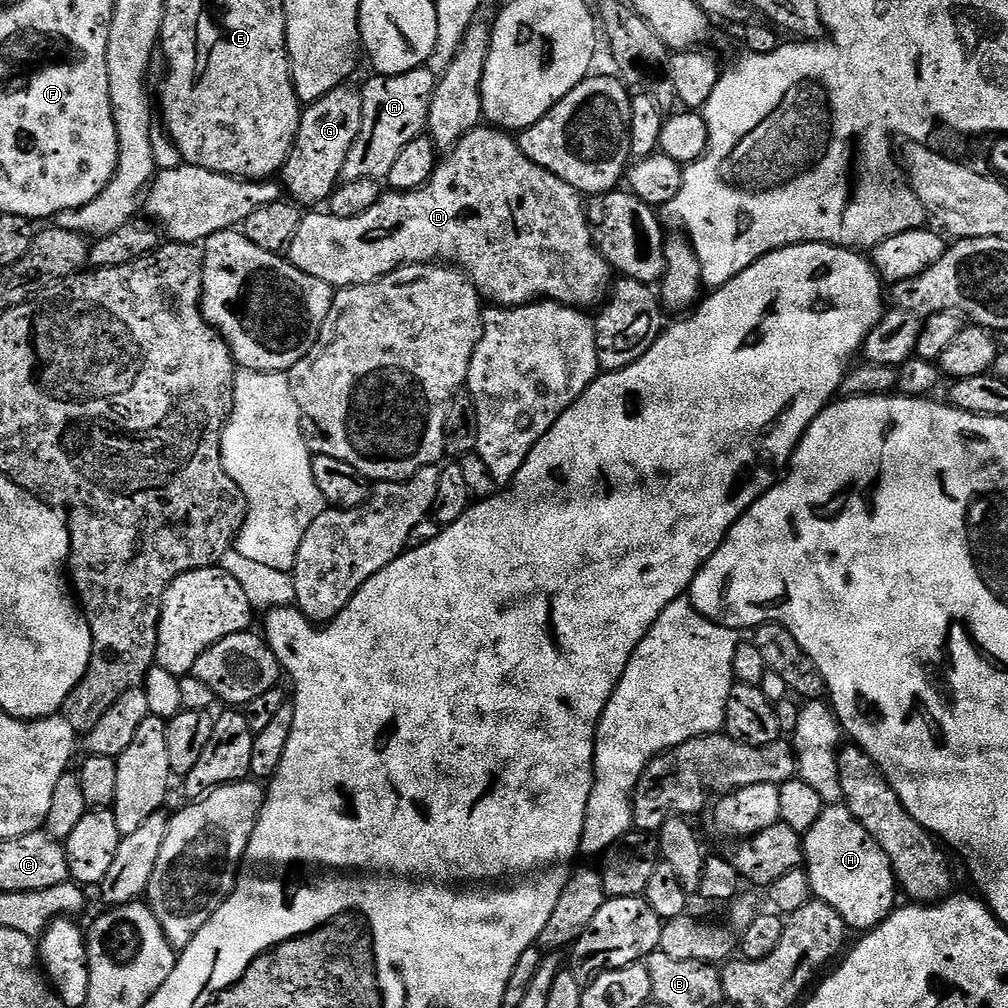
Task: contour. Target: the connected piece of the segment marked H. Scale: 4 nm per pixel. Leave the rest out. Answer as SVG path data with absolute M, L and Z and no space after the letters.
M843 803L825 807L818 822L803 833L802 867L810 878L813 897L838 910L845 925L857 928L857 933L877 928L897 907L898 885L890 858Z

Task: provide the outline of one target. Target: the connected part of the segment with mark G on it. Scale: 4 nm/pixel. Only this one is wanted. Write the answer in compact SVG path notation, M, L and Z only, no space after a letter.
M341 86L330 90L324 97L309 103L300 113L300 125L292 152L282 169L282 188L297 205L320 206L341 183L342 166L346 166L346 154L358 138L362 126L362 98L354 87Z

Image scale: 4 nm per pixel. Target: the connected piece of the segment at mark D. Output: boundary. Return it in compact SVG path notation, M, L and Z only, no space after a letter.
M477 126L473 128L472 131L466 133L450 149L447 155L445 155L448 156L445 160L443 157L437 163L436 169L432 172L432 177L422 187L415 188L412 192L385 191L378 203L370 206L370 210L366 210L366 214L358 214L358 218L338 218L337 216L328 215L327 211L324 210L309 211L312 213L309 216L307 213L301 219L298 226L298 234L294 234L294 238L287 246L287 263L293 264L298 270L302 270L305 276L312 276L316 280L331 284L333 289L339 290L374 282L378 278L382 278L386 274L398 270L403 264L434 264L443 262L449 266L459 268L463 272L464 277L476 287L481 297L492 306L517 308L523 304L530 304L545 299L565 304L571 308L589 310L588 308L594 307L593 309L595 309L601 303L602 298L609 295L610 285L614 280L614 272L613 269L608 267L604 256L592 242L592 231L588 228L586 204L582 199L581 193L575 192L570 185L562 182L562 178L550 174L550 170L542 170L542 166L530 162L530 158L526 158L526 154L522 154L519 143L513 137L511 140L508 136L511 135L507 131L495 126Z

